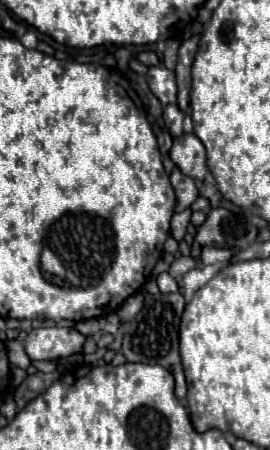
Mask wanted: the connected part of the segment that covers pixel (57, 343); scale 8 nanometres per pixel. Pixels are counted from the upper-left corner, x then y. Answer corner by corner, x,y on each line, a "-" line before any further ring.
40,327
32,329
24,341
24,349
32,361
52,361
72,357
84,351
88,335
82,335
76,329
64,327

